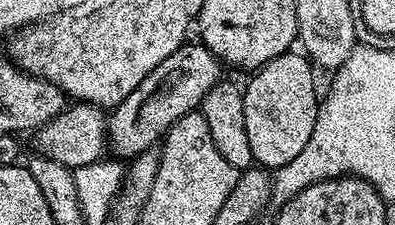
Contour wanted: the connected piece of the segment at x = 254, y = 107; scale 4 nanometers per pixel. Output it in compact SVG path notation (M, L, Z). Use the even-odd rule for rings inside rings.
M286 52L275 56L267 64L263 64L261 69L252 75L249 83L243 86L243 116L247 123L247 140L251 144L251 156L258 167L270 172L278 170L283 164L291 164L299 152L303 152L303 147L307 145L307 140L311 140L311 128L315 128L317 119L317 108L319 105L319 90L313 83L313 73L315 67L304 53Z

